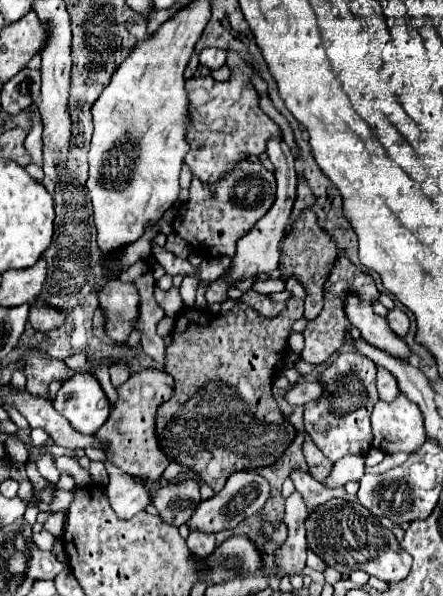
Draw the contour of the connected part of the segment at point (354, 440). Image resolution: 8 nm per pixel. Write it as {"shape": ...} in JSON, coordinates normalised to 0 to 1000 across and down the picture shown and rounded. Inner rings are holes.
{"shape":[[[770,592],[761,602],[716,633],[729,646],[729,659],[716,673],[688,680],[688,723],[716,747],[716,753],[747,773],[765,773],[779,763],[828,763],[837,753],[842,727],[833,696],[856,673],[847,649],[851,612],[810,592]]]}

